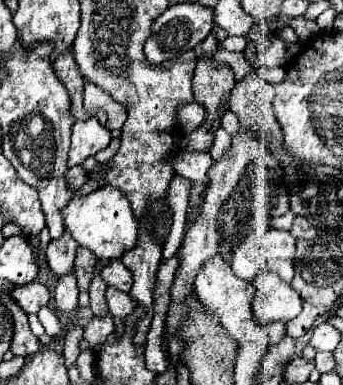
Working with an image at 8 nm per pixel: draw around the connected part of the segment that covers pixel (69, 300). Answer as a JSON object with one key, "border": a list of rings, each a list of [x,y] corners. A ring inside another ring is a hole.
{"border":[[[69,273],[69,275],[61,277],[55,287],[55,295],[53,295],[55,309],[59,313],[75,313],[77,311],[77,297],[79,297],[79,291],[77,291],[75,275]]]}

